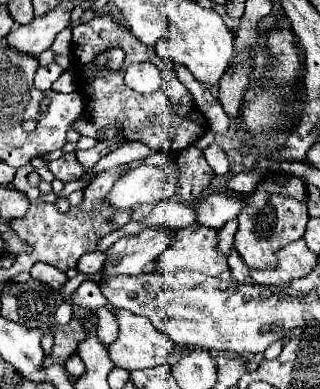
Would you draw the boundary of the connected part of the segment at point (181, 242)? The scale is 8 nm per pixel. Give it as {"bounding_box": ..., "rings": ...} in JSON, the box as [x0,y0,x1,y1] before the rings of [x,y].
{"bounding_box":[158,224,228,276],"rings":[[[192,224],[176,232],[176,240],[158,256],[158,272],[202,272],[220,276],[228,270],[228,258],[218,248],[218,230]]]}

